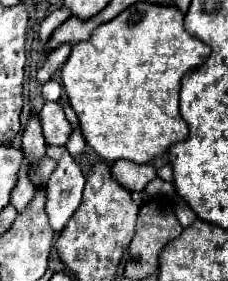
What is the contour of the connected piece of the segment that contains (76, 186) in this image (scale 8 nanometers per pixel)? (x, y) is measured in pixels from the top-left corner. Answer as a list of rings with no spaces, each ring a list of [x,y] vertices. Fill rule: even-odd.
[[[47,147],[47,157],[57,161],[57,169],[45,185],[49,197],[45,211],[49,215],[49,225],[55,233],[59,233],[81,205],[85,177],[65,147]]]

